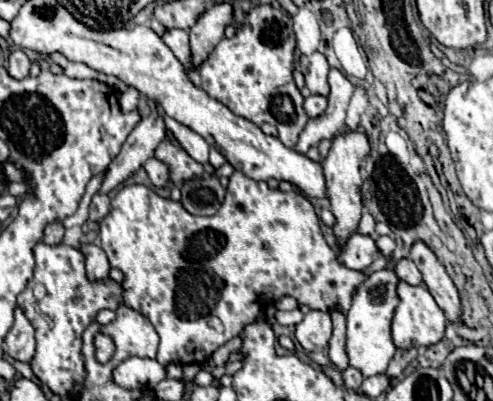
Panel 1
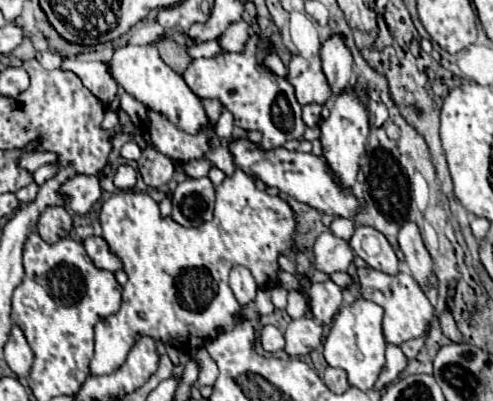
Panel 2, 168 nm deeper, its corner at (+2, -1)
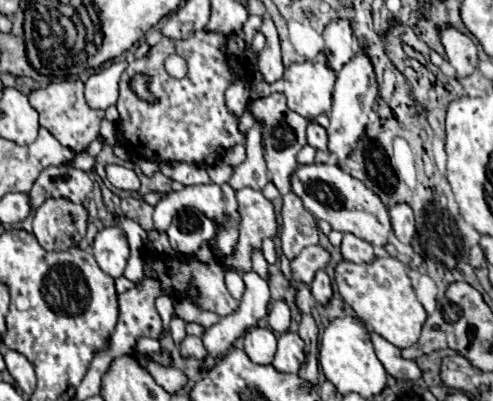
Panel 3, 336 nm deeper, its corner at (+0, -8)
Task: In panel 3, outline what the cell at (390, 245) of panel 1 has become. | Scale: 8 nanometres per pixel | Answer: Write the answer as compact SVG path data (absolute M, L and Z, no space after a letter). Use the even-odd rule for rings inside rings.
M344 234L342 244L340 244L340 252L344 256L344 260L350 262L372 262L374 260L374 248L372 244L368 244L366 240L354 236L354 234Z

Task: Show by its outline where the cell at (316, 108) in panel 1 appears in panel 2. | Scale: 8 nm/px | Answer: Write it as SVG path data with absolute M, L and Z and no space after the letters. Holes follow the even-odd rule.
M304 105L302 107L302 119L308 127L314 127L320 123L320 111L322 107L320 105Z

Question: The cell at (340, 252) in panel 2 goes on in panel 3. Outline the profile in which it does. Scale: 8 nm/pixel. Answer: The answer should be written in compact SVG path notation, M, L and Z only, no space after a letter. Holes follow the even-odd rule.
M308 246L300 252L300 256L296 256L294 260L290 260L290 272L292 272L292 280L294 282L304 282L304 284L312 284L314 274L318 268L324 268L328 262L330 254L320 248L320 246Z

